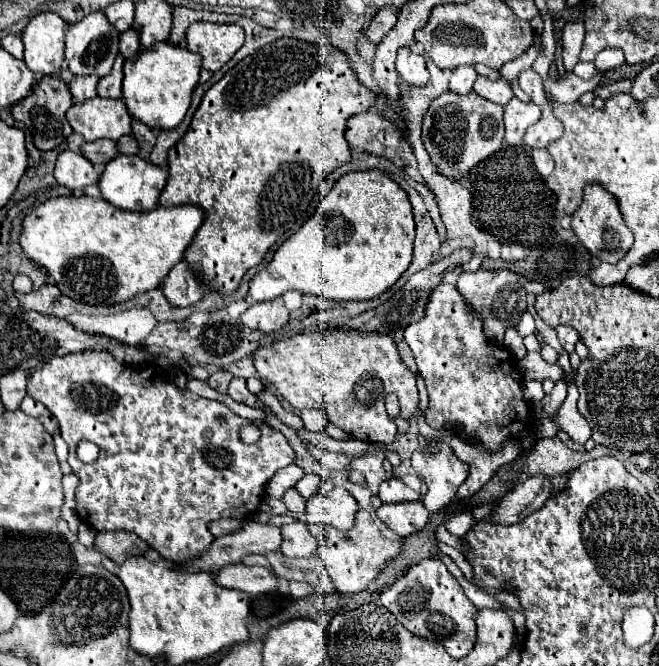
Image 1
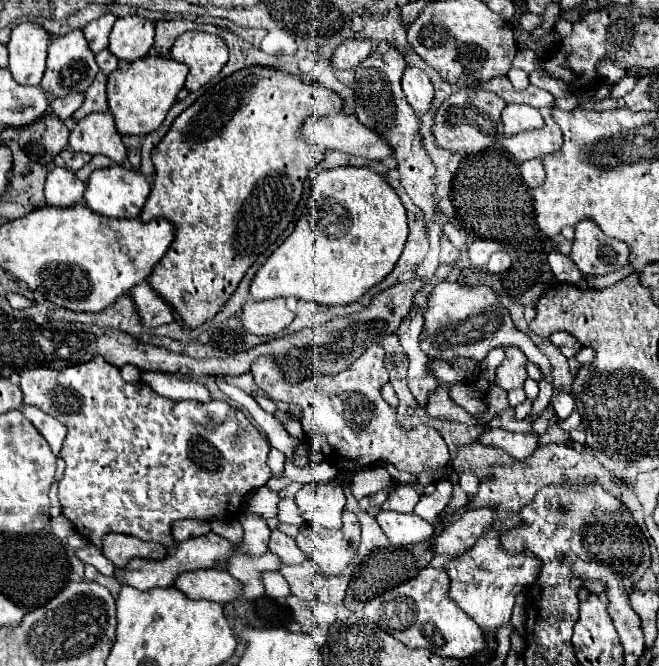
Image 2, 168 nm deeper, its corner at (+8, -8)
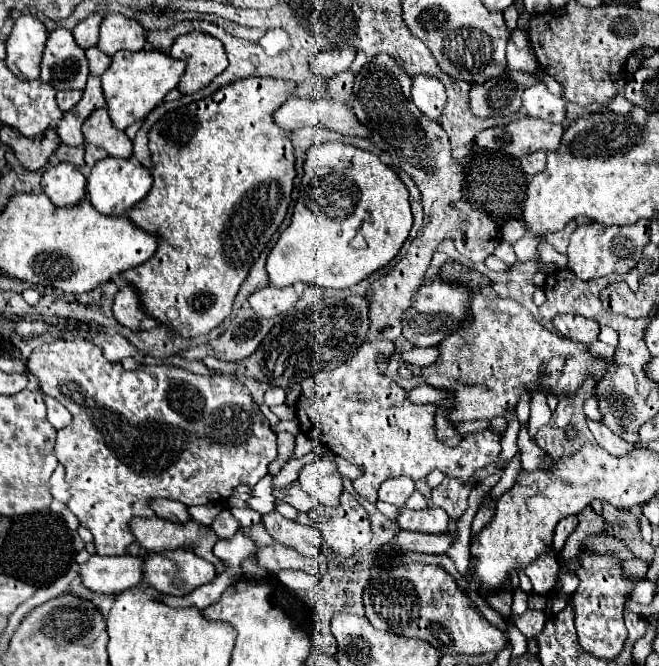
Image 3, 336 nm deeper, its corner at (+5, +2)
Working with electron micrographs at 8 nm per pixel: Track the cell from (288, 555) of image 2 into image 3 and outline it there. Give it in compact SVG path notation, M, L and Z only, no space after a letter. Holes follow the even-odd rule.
M277 511L267 513L263 517L263 523L265 523L267 533L275 539L275 543L293 547L305 557L317 555L321 551L323 537L321 537L319 529L315 529L315 527L301 525L297 521L289 521L289 519L281 517Z

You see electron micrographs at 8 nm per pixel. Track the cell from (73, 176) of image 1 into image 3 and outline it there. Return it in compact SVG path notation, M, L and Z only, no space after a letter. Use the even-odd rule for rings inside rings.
M59 163L43 173L41 189L55 207L71 207L85 197L85 183L87 179L79 171L79 167Z

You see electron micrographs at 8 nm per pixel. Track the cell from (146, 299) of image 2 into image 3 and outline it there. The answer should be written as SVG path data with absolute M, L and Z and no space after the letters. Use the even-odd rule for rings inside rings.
M125 285L115 295L113 313L119 323L123 323L125 327L131 327L131 329L151 329L157 325L157 319L151 319L151 315L145 313L139 291L135 291L135 287L131 287L131 285Z

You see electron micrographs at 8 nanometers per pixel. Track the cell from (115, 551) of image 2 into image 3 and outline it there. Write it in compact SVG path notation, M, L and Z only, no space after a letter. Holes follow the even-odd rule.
M133 517L129 521L129 529L135 535L135 541L139 543L139 547L145 549L147 553L151 553L151 551L159 553L159 551L169 551L169 549L193 551L197 557L213 563L217 575L223 572L223 563L217 557L213 557L213 553L211 553L213 545L219 539L215 537L215 533L209 527L205 527L197 521L179 525L179 523L159 519L159 517L153 517L153 519Z

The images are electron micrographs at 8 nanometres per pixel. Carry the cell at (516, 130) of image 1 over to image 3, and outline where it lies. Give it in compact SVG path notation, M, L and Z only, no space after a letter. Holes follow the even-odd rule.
M535 85L523 93L523 111L547 123L561 123L565 117L565 101L553 95L545 85Z

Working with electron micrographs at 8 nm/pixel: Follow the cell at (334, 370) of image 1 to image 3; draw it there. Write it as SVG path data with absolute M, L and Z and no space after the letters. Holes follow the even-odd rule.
M369 339L361 345L361 349L353 355L351 361L343 363L341 367L333 371L319 371L313 377L307 377L301 383L301 397L295 407L295 415L301 425L301 433L305 433L309 439L319 441L327 445L327 449L333 455L339 455L347 459L353 465L359 465L365 469L365 475L353 481L355 493L369 503L377 503L377 491L383 481L391 477L411 477L413 481L425 479L433 469L443 471L447 477L455 477L461 481L469 481L473 471L479 467L485 467L493 463L501 453L501 439L503 433L493 431L491 427L483 431L469 433L457 447L443 445L435 435L435 405L411 403L407 397L407 391L403 391L395 381L379 373L377 357L391 357L395 351L395 345L387 339Z

